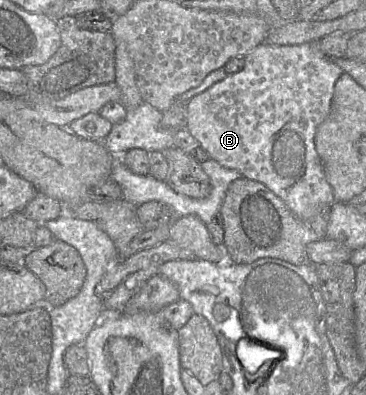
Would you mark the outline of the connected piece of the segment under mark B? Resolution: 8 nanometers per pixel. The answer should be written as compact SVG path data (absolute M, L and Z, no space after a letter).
M318 42L287 46L271 45L268 43L259 44L244 57L244 67L240 72L227 75L222 81L215 83L209 89L187 102L185 129L188 130L199 142L200 146L207 151L210 158L214 159L223 167L240 172L242 177L264 184L301 220L308 221L319 214L328 213L329 221L330 207L335 202L335 199L332 187L326 179L322 161L315 149L314 138L316 128L326 119L330 112L334 86L342 74L342 69L321 52L318 47Z

